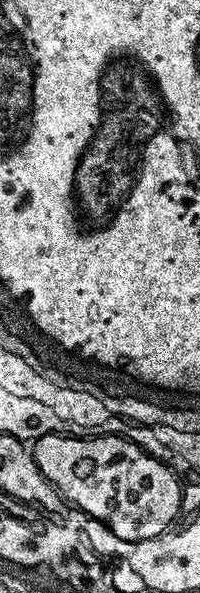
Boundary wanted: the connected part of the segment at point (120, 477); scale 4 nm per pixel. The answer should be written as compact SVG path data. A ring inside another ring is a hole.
M69 434L40 436L39 439L33 440L32 454L42 476L50 483L51 487L66 500L66 502L74 504L75 507L79 507L85 515L92 516L96 522L107 527L113 535L120 537L129 543L142 545L145 544L146 540L152 539L165 531L169 531L172 524L178 518L178 512L182 509L182 502L178 500L178 495L182 490L178 487L174 487L174 479L170 479L171 468L159 459L156 460L155 463L150 463L150 459L146 459L144 448L138 447L136 444L130 443L129 441L126 441L125 443L117 442L116 436L113 438L102 435L97 437L71 437Z

